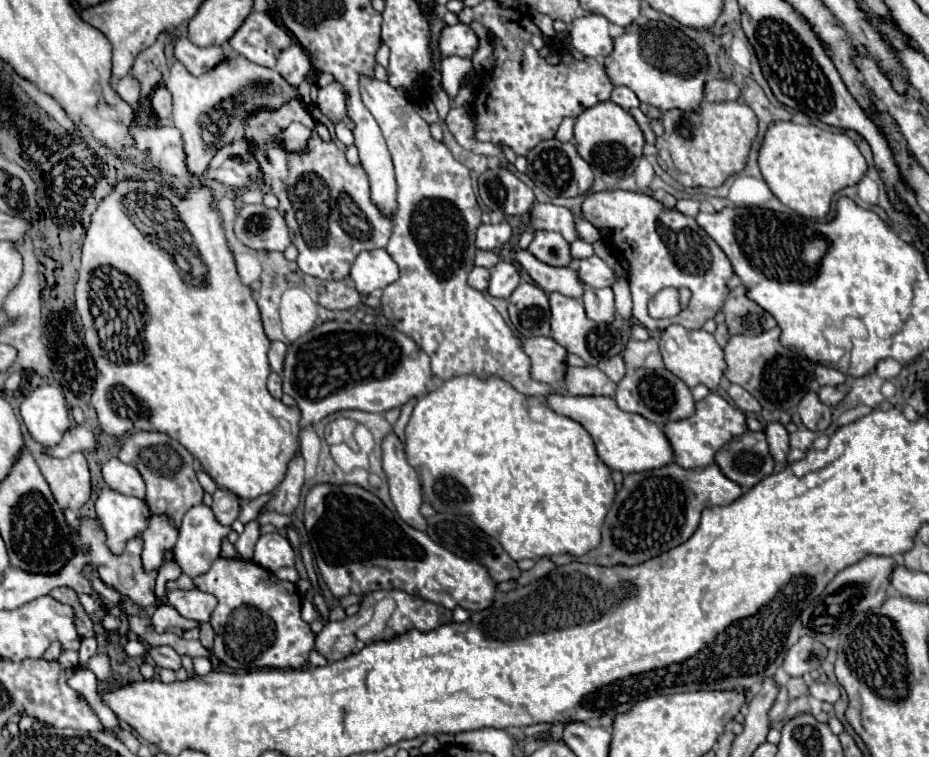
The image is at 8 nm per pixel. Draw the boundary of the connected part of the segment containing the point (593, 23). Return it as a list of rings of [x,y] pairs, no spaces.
[[[598,13],[578,17],[570,23],[570,43],[586,57],[606,57],[612,51],[608,19]]]

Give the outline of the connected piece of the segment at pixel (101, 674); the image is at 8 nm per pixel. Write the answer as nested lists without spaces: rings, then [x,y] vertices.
[[[94,655],[94,657],[88,661],[88,665],[86,665],[86,667],[90,667],[90,669],[96,673],[96,677],[98,677],[100,681],[106,681],[106,679],[110,679],[110,677],[112,677],[110,661],[108,661],[108,657],[106,657],[106,655]]]

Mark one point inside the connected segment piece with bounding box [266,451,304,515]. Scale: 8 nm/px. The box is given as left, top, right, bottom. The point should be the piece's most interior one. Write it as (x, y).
(287, 496)

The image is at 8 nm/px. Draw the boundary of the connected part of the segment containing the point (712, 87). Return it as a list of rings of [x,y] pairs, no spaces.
[[[708,79],[704,83],[706,101],[734,101],[740,97],[740,89],[728,79]]]

